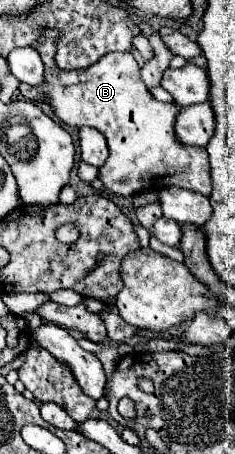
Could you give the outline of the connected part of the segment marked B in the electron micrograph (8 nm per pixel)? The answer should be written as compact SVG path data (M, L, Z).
M111 52L86 69L69 71L63 77L63 85L21 85L19 91L31 101L41 101L47 95L49 105L65 125L91 125L105 135L109 143L109 163L99 169L99 179L115 195L133 197L141 191L157 191L161 183L155 181L159 179L163 179L163 183L167 179L167 187L175 185L205 197L211 195L205 147L185 147L177 139L173 125L179 107L153 99L139 77L139 65L130 52Z

